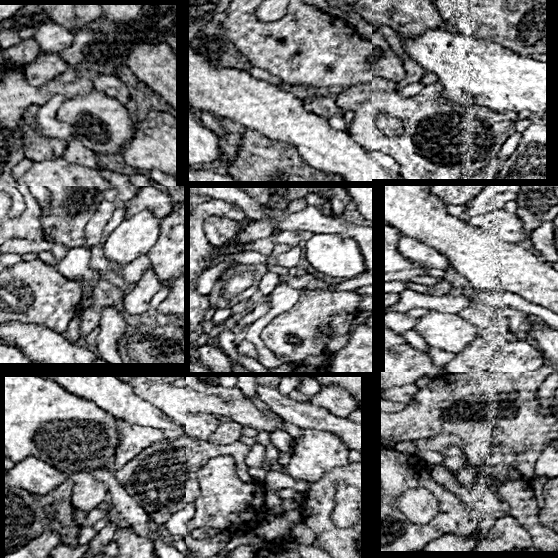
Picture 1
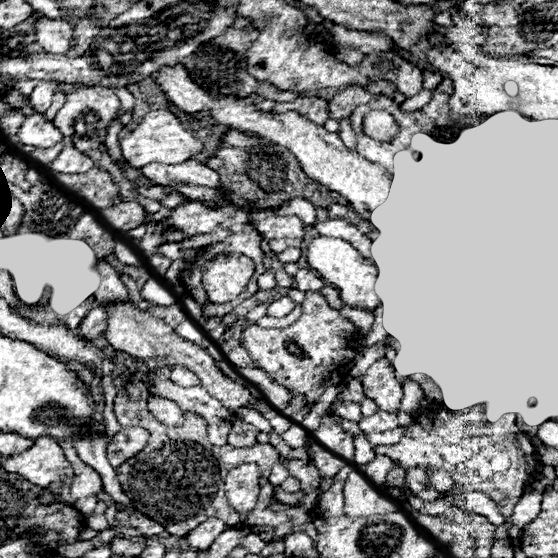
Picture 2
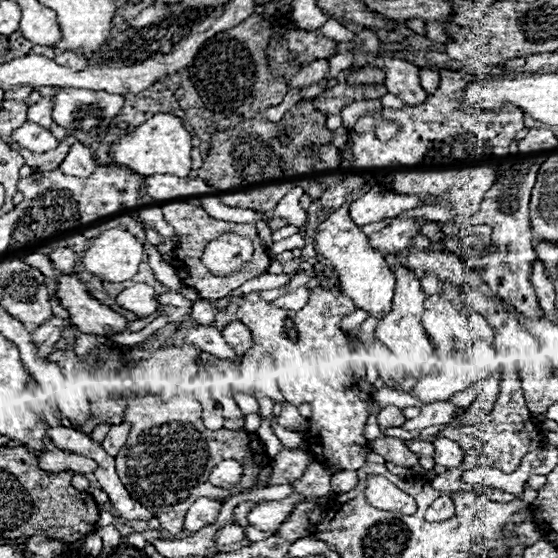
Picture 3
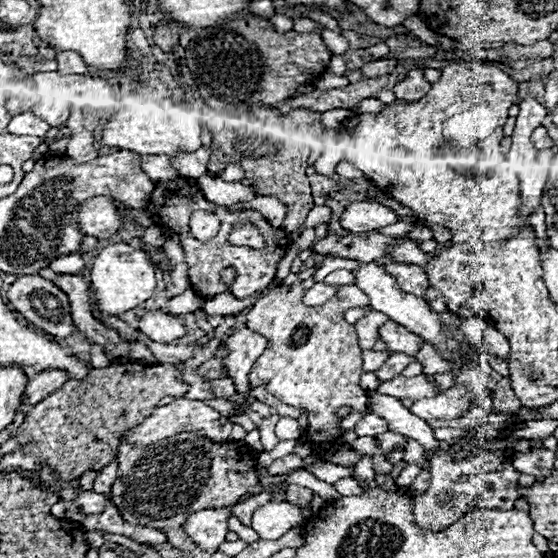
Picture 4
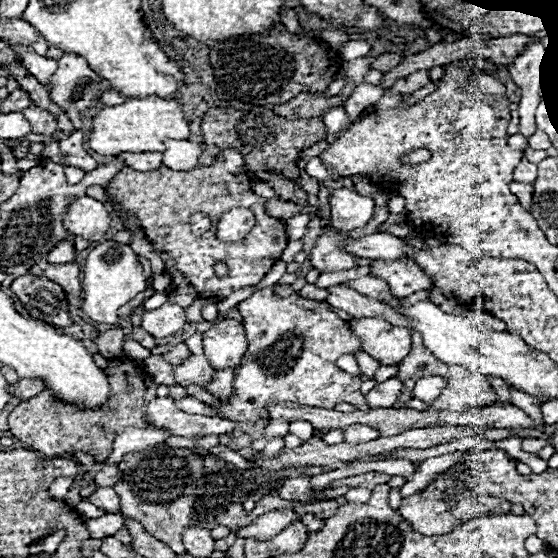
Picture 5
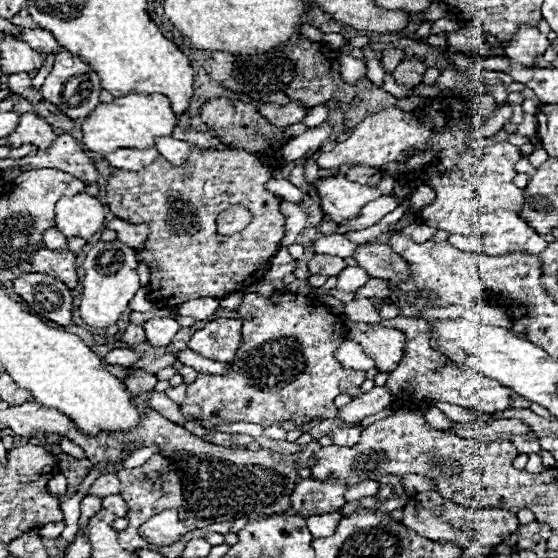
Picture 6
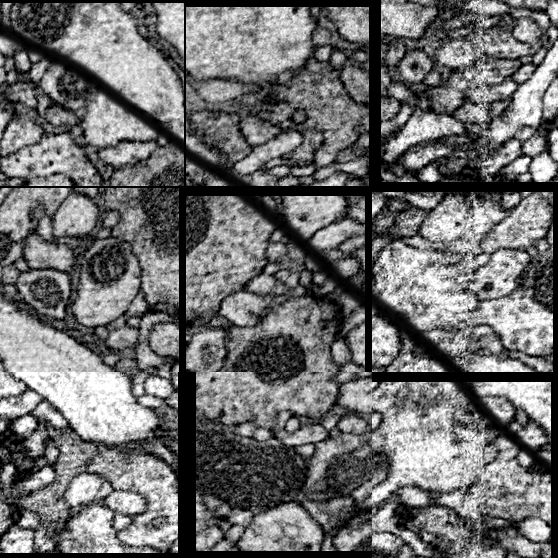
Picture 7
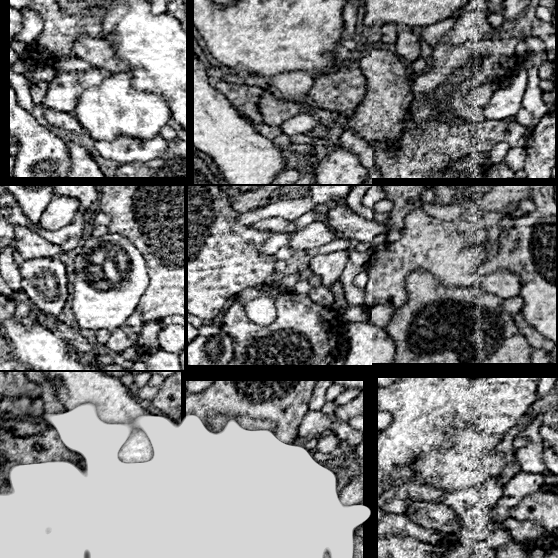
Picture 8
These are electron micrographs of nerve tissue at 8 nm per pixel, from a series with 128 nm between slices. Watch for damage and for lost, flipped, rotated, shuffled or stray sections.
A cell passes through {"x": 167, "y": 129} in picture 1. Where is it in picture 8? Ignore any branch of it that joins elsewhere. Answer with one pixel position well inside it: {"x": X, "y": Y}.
{"x": 116, "y": 109}

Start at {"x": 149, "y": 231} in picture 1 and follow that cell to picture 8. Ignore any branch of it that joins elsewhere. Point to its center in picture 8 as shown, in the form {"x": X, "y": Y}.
{"x": 102, "y": 302}

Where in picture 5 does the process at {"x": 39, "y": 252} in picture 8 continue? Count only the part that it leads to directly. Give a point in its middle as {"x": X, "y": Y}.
{"x": 66, "y": 274}

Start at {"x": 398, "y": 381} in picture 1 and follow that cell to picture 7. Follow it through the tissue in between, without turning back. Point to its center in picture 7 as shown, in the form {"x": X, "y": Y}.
{"x": 340, "y": 352}

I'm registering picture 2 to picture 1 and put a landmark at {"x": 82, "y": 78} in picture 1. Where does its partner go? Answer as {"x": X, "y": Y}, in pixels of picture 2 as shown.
{"x": 92, "y": 84}

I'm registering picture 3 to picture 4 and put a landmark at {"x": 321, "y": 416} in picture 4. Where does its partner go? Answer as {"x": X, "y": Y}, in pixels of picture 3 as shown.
{"x": 330, "y": 414}

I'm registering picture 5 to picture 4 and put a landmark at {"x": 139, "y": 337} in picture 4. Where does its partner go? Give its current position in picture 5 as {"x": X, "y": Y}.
{"x": 130, "y": 331}

